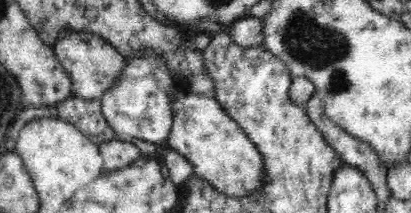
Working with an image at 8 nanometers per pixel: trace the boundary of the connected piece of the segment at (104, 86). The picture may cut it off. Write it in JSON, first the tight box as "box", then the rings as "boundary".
{"box":[53,30,126,100],"boundary":[[[63,30],[53,46],[57,59],[71,78],[71,94],[87,100],[100,99],[122,74],[126,58],[108,41],[87,31]]]}

